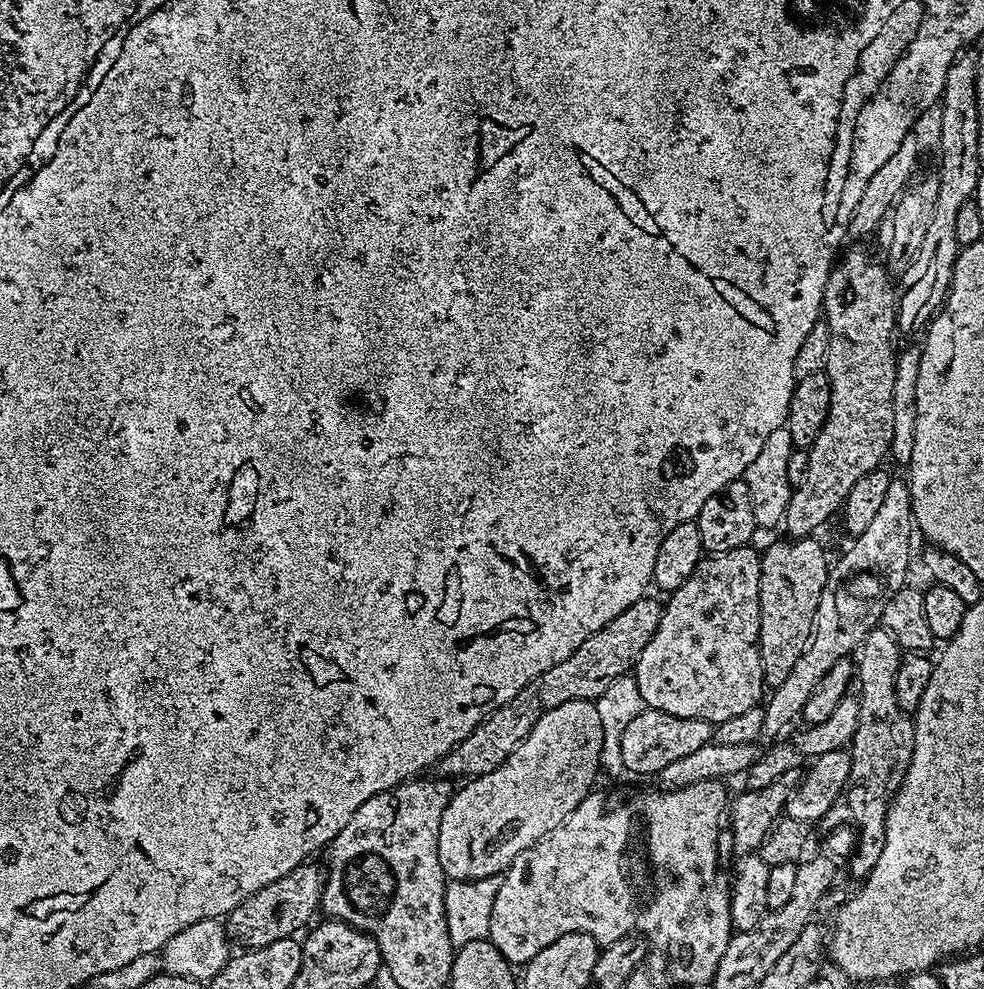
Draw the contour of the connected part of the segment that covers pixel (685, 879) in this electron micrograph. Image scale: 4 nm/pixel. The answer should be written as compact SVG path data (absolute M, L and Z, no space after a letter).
M704 780L694 782L693 785L687 785L680 789L657 790L658 792L640 792L637 796L632 796L629 800L624 800L621 804L616 804L613 808L607 808L604 805L604 796L599 790L593 790L588 793L587 798L578 802L578 806L565 820L550 834L543 836L534 846L530 846L525 852L520 852L512 863L508 865L500 881L498 898L494 898L494 910L490 910L490 930L488 939L492 945L502 954L502 958L507 960L513 966L523 966L530 963L534 954L538 950L546 950L550 942L562 938L562 934L574 934L581 932L594 938L597 945L607 946L618 942L623 936L634 936L639 934L641 937L648 936L669 937L677 931L678 926L682 925L683 914L687 913L688 904L696 900L702 891L707 891L709 885L712 885L713 877L713 859L721 858L720 850L720 823L725 823L726 809L730 804L730 795L723 788L720 780Z

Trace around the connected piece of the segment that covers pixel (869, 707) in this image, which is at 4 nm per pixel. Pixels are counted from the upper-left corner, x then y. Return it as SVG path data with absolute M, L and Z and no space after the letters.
M882 626L874 627L866 634L858 649L854 672L858 677L858 699L860 713L858 726L852 735L850 751L852 765L848 788L844 794L844 803L856 819L857 844L848 864L854 879L867 879L885 848L885 815L890 799L895 795L908 770L908 759L912 757L914 746L914 720L909 713L901 710L894 694L894 678L900 665L902 650Z

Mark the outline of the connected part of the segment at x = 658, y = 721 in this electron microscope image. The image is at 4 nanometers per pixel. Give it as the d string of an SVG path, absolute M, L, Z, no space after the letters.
M645 707L638 718L626 726L622 734L622 762L625 773L633 772L636 776L655 777L666 770L670 762L678 762L678 758L686 758L686 754L694 754L694 750L713 743L714 725L698 718L678 718L674 714L666 714L662 710Z

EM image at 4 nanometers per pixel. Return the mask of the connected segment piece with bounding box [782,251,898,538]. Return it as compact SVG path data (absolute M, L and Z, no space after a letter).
M864 252L843 253L842 259L828 275L824 291L823 319L830 330L830 346L826 354L824 371L830 381L830 410L822 430L812 440L812 447L807 449L808 469L802 486L793 488L792 497L786 506L783 531L792 538L808 538L815 528L820 528L832 515L844 507L844 499L854 490L854 482L862 474L881 467L889 455L894 438L894 370L898 348L892 345L892 335L897 335L898 288L888 281L890 272L883 263L871 260Z

